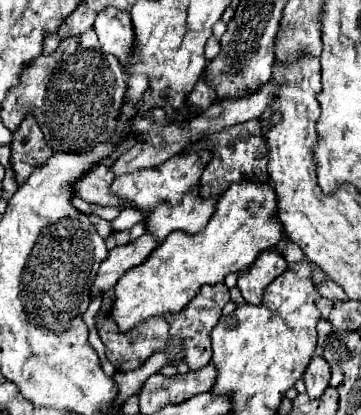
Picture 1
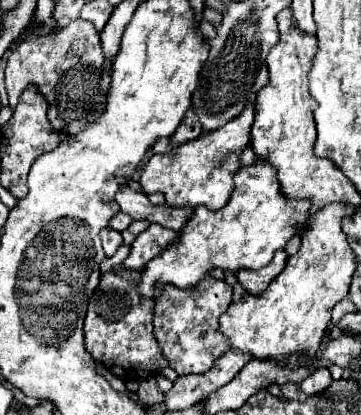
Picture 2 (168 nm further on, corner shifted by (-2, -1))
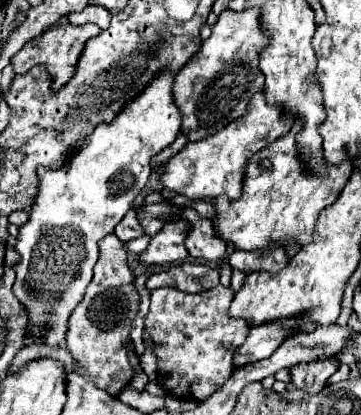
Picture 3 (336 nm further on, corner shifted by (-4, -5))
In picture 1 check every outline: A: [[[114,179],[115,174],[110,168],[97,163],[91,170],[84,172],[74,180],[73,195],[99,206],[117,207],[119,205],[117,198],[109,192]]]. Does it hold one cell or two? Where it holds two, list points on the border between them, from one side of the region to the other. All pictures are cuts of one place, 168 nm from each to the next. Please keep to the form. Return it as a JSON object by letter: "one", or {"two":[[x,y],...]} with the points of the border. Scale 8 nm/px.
{"A":"one"}

